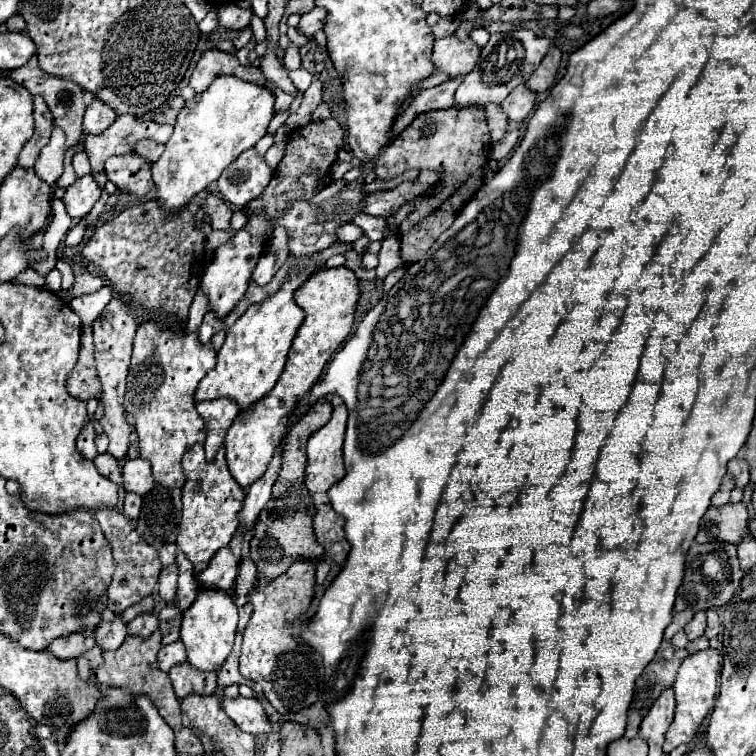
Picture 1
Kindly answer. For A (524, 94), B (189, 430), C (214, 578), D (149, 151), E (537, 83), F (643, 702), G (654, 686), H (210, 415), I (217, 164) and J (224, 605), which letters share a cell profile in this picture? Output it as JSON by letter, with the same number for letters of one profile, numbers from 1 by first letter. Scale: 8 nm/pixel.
{"A":1,"B":2,"C":3,"D":4,"E":5,"F":6,"G":6,"H":7,"I":8,"J":9}

